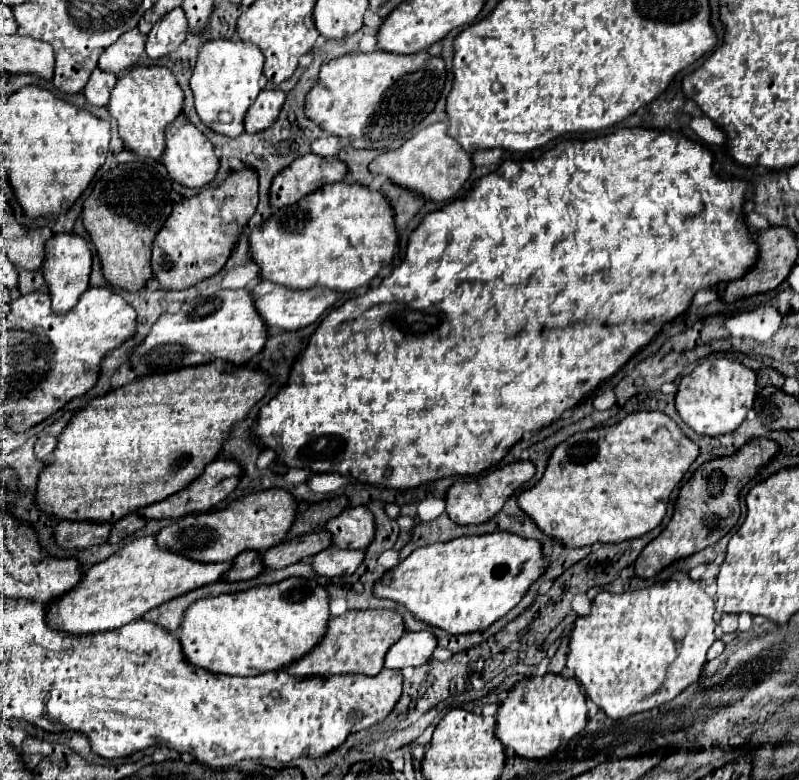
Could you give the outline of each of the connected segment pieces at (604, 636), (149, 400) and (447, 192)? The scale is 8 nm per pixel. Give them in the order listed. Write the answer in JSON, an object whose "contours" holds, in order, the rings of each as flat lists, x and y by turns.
{"contours":[[[684,571,674,573,666,583,654,583,652,587,626,591,622,595,600,591,592,601,590,615,578,617,574,623,566,667,574,671,586,695,602,707,610,719,626,719,678,697,688,685,698,681,706,653,716,641,714,627,712,597,706,595,700,581,690,579]],[[216,359,214,363,136,379,92,399,90,405,82,407,60,433,50,461,40,469,38,489,34,493,36,507,60,521,114,523,114,519,174,495,186,483,196,479,204,465,214,461,228,429,236,421,246,419,250,407,266,395,270,383,268,375,256,369]],[[434,123,418,131,412,139,408,139,402,147,378,155,368,167,374,175,386,175,394,185,410,189,426,197,428,201,446,201,452,199,464,181,472,173,470,153,462,151,460,145,446,135,446,123]]]}

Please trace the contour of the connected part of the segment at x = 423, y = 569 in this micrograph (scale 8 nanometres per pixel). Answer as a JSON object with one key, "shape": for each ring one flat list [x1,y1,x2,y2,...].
{"shape":[[490,533,490,535,470,535,458,537,448,543,434,543,428,547,420,547,412,551,400,565,388,569,374,583,374,597,390,599,398,605,404,605,418,621,424,621,432,627,444,629,450,635,484,631,494,621,504,617,510,609,514,609,528,587,544,573,548,567,548,559,542,555,540,543,536,539,524,539,512,533]]}

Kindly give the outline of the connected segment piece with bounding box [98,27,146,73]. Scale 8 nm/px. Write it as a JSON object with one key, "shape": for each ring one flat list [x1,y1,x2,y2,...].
{"shape":[[136,27,126,31,112,47,102,51,98,59,98,67,112,73,130,69,132,65,136,65,138,57,142,55,144,43,146,43,146,35,142,35]]}

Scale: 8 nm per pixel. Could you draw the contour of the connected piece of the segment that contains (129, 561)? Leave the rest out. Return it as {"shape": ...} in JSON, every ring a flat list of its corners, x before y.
{"shape":[[154,535,138,537,84,571,80,583,72,591,60,595,60,599,52,599,50,611,46,613,48,625,68,635,112,631,140,619,146,611,188,593,190,589,216,583,230,567,232,563,196,563,168,549,160,549]]}

